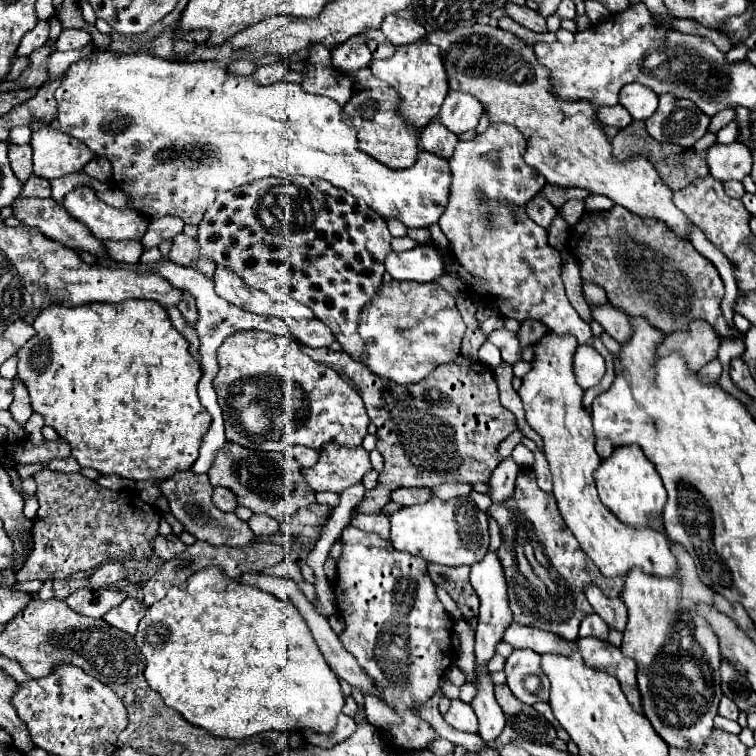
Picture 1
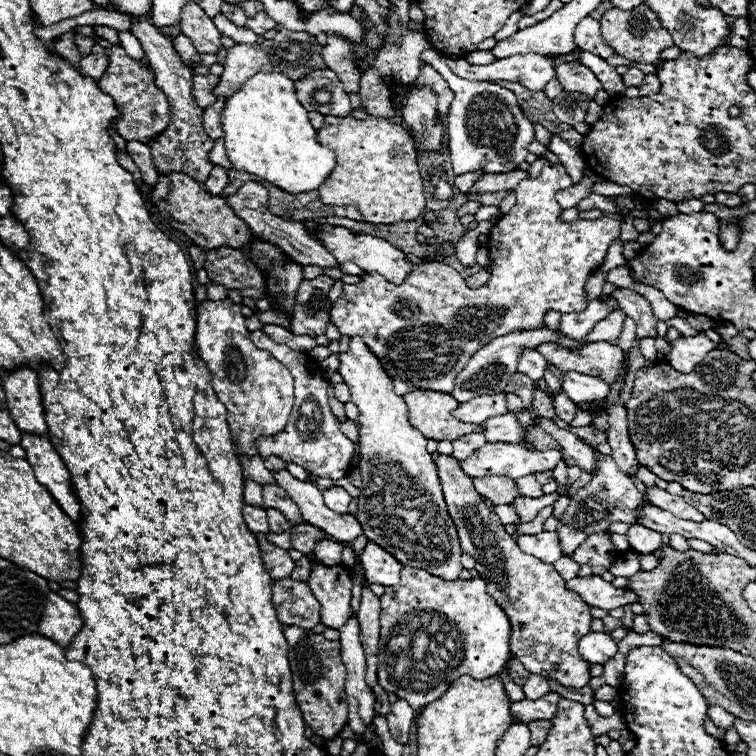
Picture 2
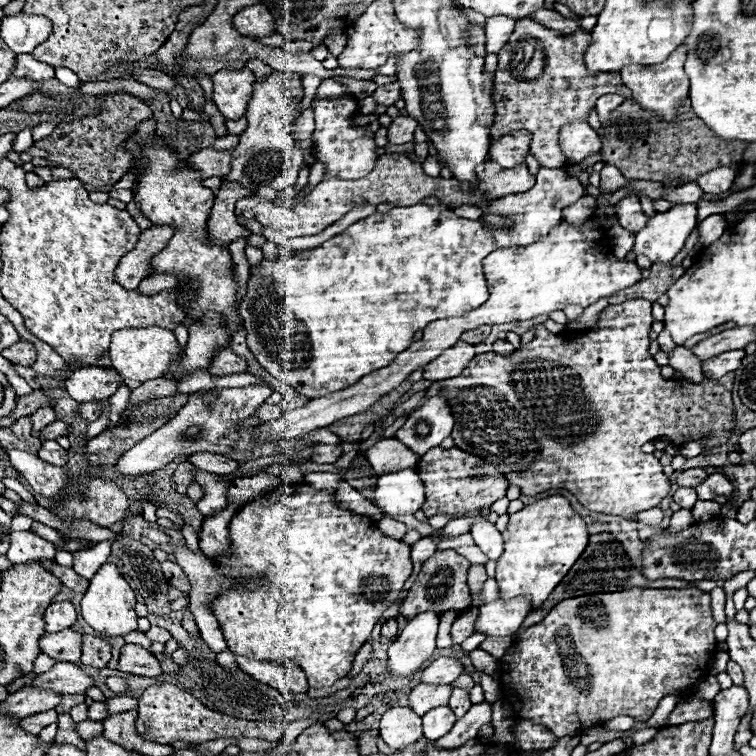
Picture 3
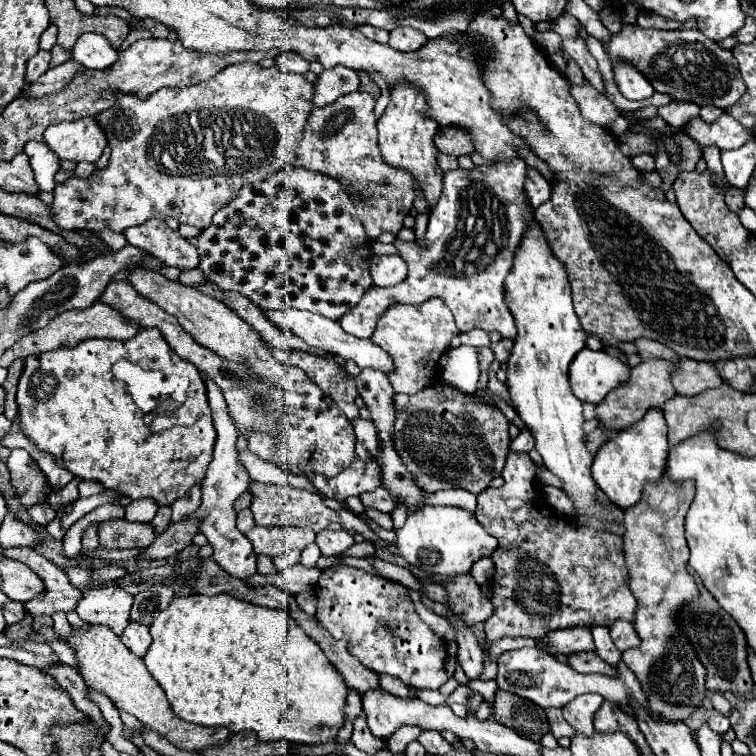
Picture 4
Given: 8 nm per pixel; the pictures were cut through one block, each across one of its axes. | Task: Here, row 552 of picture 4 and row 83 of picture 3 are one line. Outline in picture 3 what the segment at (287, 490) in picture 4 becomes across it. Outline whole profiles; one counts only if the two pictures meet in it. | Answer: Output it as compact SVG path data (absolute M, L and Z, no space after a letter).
M398 82L386 84L386 86L378 86L378 90L374 92L374 100L376 100L378 104L384 104L384 106L394 106L396 100L402 100Z

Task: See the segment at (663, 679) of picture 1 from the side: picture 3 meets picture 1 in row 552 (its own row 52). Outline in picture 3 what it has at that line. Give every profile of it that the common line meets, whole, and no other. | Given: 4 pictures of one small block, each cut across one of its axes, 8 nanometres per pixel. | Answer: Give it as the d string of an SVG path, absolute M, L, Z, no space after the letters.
M680 46L676 52L672 52L672 56L656 66L640 66L640 64L628 64L628 68L622 68L622 80L624 84L632 90L632 98L648 112L658 112L664 120L674 120L676 118L676 110L680 108L680 102L688 96L688 76L684 72L684 62L686 62L686 54L688 50L684 46Z

